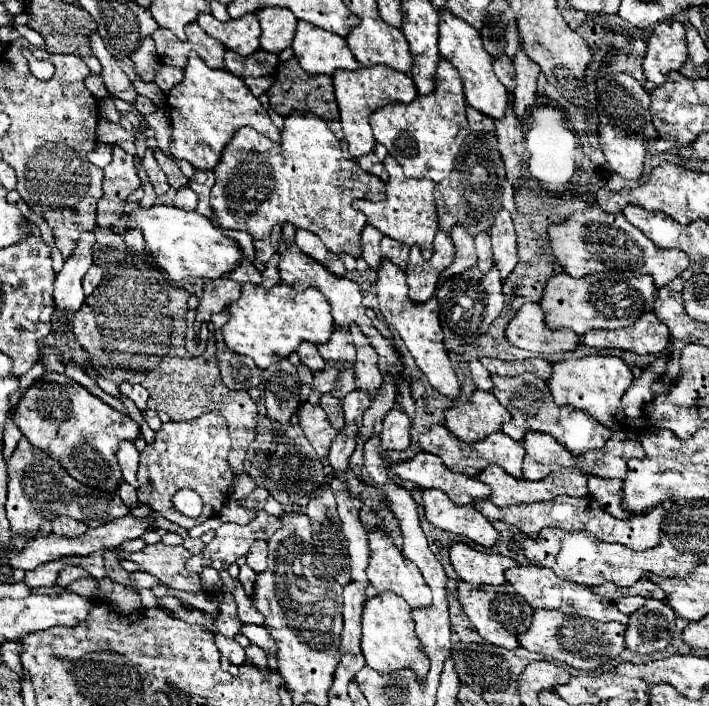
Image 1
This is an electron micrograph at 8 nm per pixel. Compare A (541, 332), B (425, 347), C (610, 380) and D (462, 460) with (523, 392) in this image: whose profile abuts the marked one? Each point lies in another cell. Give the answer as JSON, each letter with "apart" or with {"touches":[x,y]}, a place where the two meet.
{"A":"apart","B":"apart","C":{"touches":[577,408]},"D":{"touches":[510,436]}}

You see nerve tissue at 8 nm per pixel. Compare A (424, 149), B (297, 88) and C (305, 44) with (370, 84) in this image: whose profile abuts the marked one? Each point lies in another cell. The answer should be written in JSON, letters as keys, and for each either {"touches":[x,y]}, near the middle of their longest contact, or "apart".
{"A":{"touches":[383,107]},"B":{"touches":[338,109]},"C":{"touches":[345,70]}}

